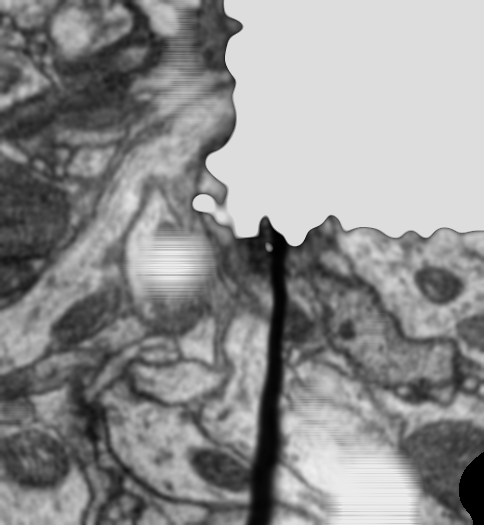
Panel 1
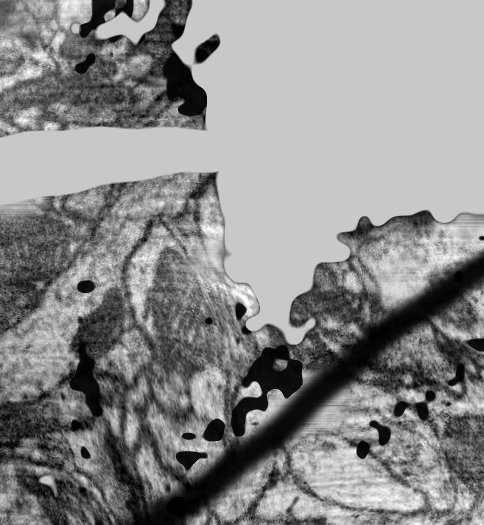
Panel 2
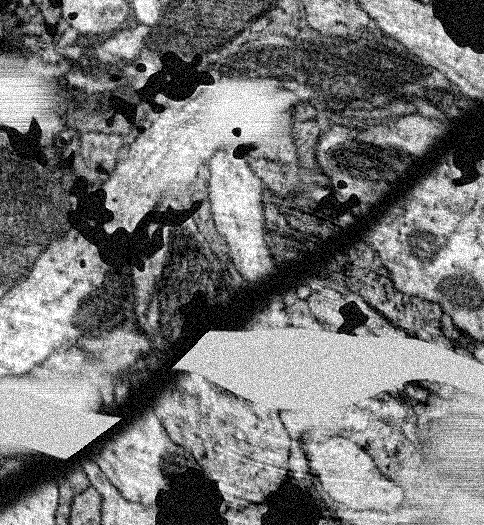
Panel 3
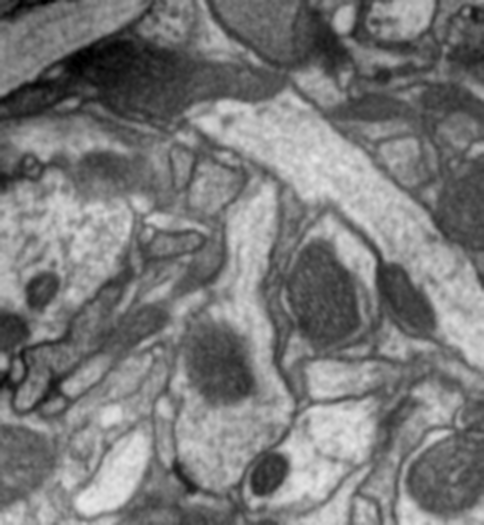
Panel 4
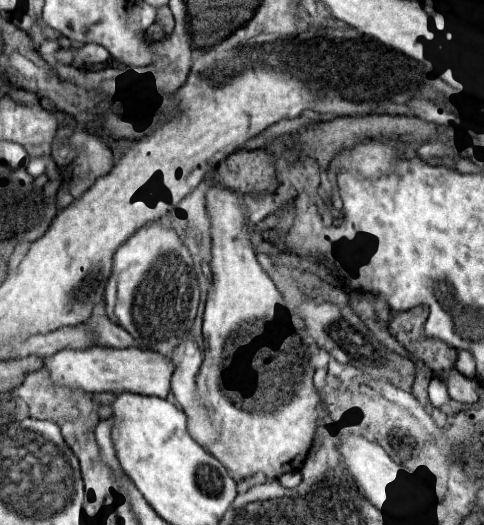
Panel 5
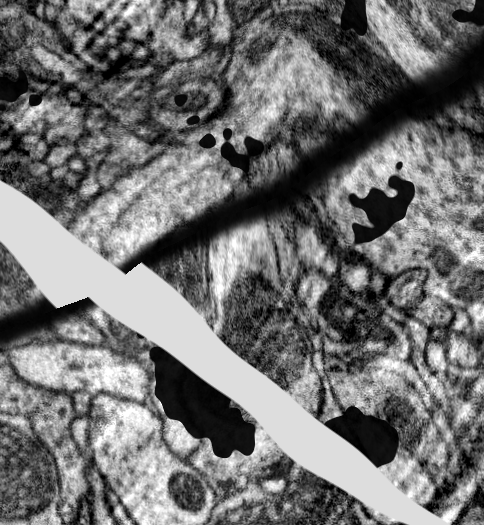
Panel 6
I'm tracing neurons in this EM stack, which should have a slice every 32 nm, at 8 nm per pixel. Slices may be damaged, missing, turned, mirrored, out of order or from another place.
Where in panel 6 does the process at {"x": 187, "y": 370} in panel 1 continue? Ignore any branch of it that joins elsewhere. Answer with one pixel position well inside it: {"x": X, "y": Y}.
{"x": 61, "y": 367}

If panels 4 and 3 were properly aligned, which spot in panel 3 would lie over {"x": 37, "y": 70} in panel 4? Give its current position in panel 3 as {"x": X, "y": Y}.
{"x": 463, "y": 84}

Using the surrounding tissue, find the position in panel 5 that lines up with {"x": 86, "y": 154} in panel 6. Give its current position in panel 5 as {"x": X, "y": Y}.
{"x": 61, "y": 164}

